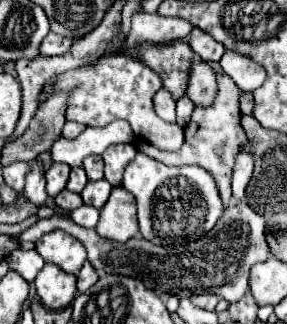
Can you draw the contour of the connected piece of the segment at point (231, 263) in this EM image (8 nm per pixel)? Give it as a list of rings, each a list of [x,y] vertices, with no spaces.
[[[241,201],[229,209],[225,209],[223,217],[217,221],[217,225],[201,239],[187,243],[179,249],[165,249],[159,245],[153,245],[151,241],[145,241],[141,237],[133,237],[125,243],[117,243],[111,239],[101,237],[95,229],[85,229],[75,225],[71,219],[63,217],[51,217],[51,219],[39,219],[33,227],[23,231],[19,235],[19,241],[37,241],[47,231],[61,229],[73,237],[77,237],[85,249],[87,259],[97,271],[107,273],[121,273],[139,277],[145,287],[155,289],[157,293],[171,293],[177,297],[191,297],[197,293],[205,293],[213,287],[217,287],[217,295],[229,303],[239,301],[249,287],[249,269],[259,263],[267,261],[271,257],[269,245],[265,241],[265,217],[255,213],[247,201]]]

